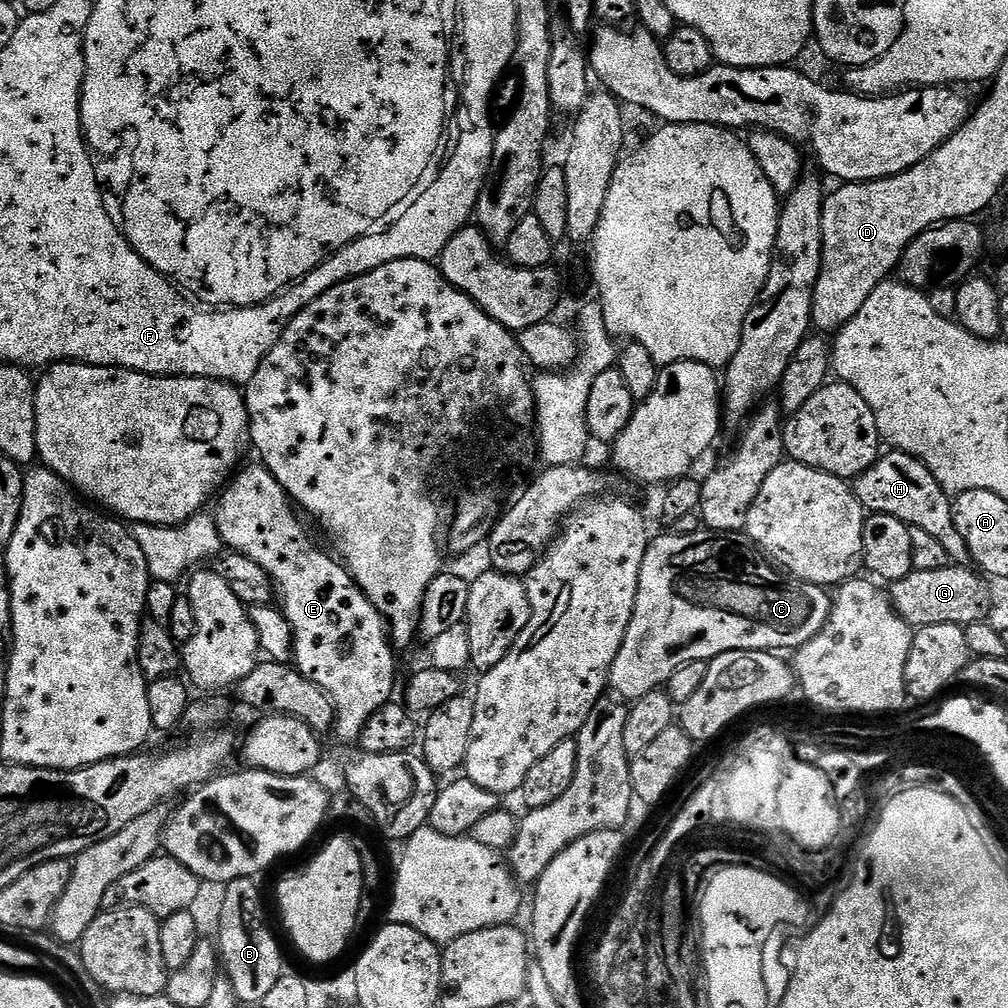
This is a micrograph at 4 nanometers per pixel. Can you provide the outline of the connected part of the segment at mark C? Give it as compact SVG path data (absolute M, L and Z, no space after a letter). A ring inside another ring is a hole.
M709 530L685 536L667 535L657 540L655 537L642 558L634 614L630 618L626 638L622 638L622 646L608 670L611 691L616 691L615 695L621 701L631 702L663 689L674 670L695 660L707 662L718 654L734 650L776 652L784 650L780 648L801 648L819 634L828 621L832 596L818 584L805 584L803 580L789 578L779 571L768 576L767 570L760 568L761 557L747 535Z

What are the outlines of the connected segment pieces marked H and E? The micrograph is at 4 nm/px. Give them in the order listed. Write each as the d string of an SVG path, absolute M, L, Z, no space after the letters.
M899 450L885 451L880 459L874 462L874 466L870 466L870 470L856 477L854 491L861 506L869 513L890 514L909 528L926 530L926 534L931 534L943 546L953 565L972 564L966 538L962 538L962 534L958 534L958 526L954 526L949 493L936 481L923 460L917 460L916 457Z
M257 466L257 468L248 468L245 472L243 472L243 470L237 471L235 475L231 477L227 487L219 493L215 504L216 512L214 511L214 519L223 547L233 552L239 552L241 556L249 556L254 562L258 562L258 566L262 566L262 570L266 570L266 574L272 579L272 587L275 595L278 597L278 600L281 600L279 603L282 605L284 617L288 619L290 626L292 627L291 663L294 665L297 672L304 675L311 684L317 684L318 687L331 698L332 704L336 708L334 736L337 736L344 744L355 745L362 734L362 726L366 726L366 722L370 722L372 715L374 715L382 706L386 706L390 703L393 699L392 691L396 688L395 654L397 655L397 653L394 651L394 645L390 639L390 629L387 620L385 620L383 614L368 601L366 594L358 585L356 585L355 580L353 580L351 574L348 573L348 569L344 567L343 563L341 563L339 559L333 558L331 555L328 557L327 554L324 553L310 537L308 537L307 530L300 525L299 518L292 513L293 505L290 503L288 493L285 492L283 486L268 473L267 468Z

